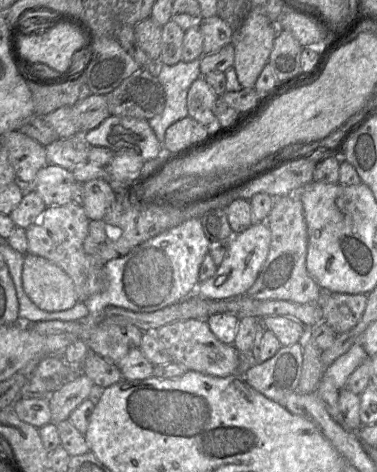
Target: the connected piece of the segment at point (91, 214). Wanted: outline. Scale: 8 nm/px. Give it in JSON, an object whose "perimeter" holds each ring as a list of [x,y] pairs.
{"perimeter":[[[103,179],[84,183],[83,208],[90,221],[100,220],[116,199],[116,191]]]}

